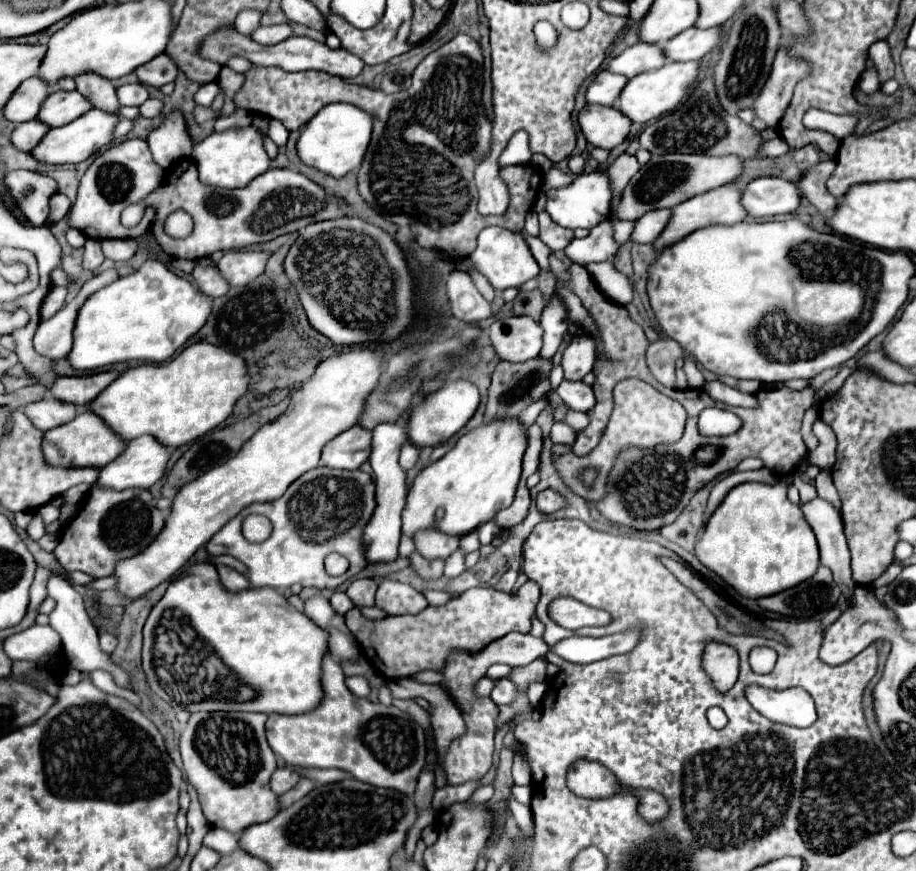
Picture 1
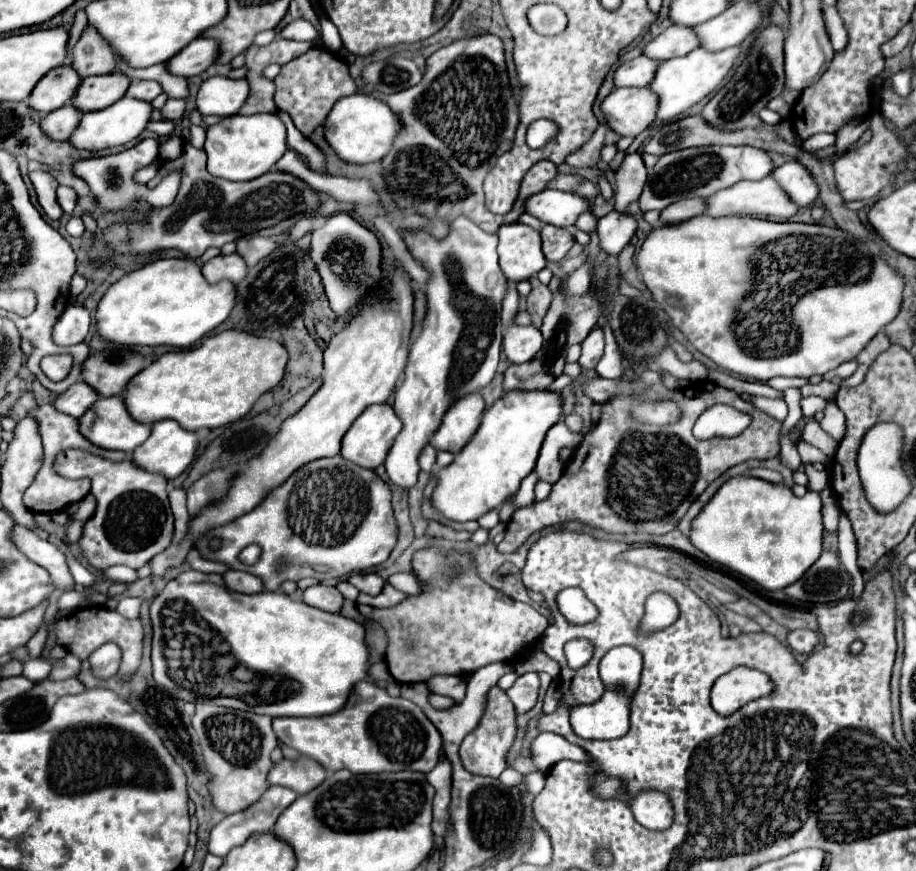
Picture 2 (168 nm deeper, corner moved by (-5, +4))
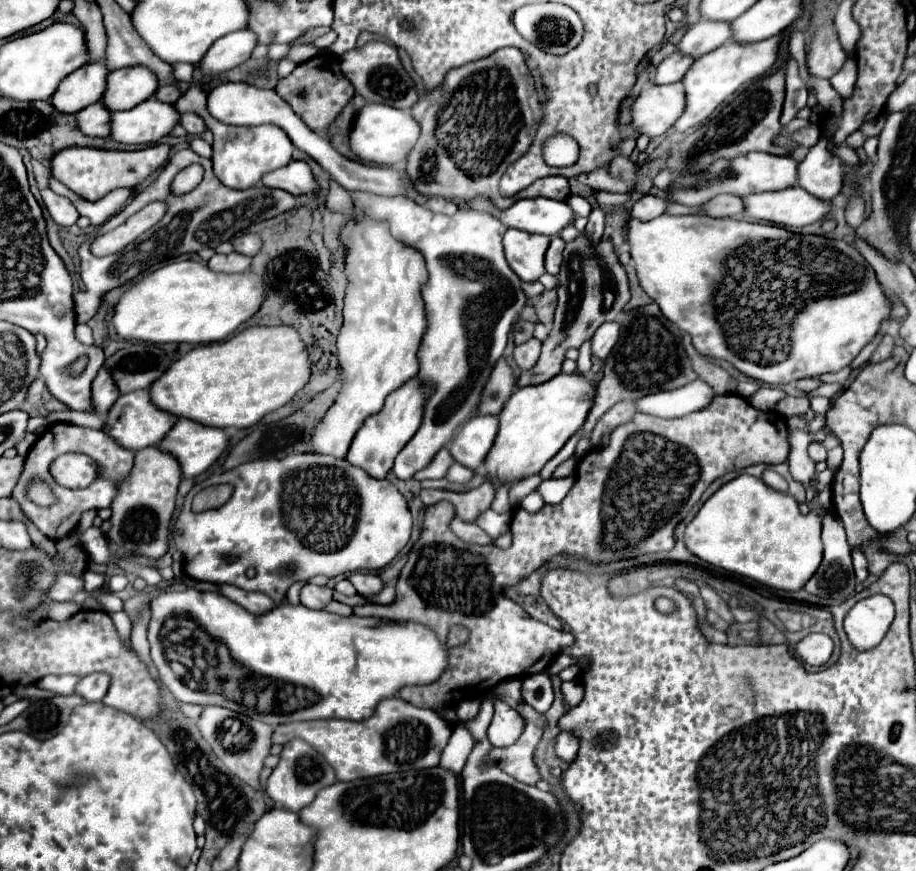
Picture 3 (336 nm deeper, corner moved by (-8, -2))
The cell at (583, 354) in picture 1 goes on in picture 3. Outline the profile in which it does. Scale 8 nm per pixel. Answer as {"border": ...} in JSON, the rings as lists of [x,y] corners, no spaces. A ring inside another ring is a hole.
{"border":[[[607,322],[607,324],[599,326],[591,338],[593,356],[597,356],[599,360],[605,360],[617,342],[617,336],[619,336],[619,324],[617,322]]]}

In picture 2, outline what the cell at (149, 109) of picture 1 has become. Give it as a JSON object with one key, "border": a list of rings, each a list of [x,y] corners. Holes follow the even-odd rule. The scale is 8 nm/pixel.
{"border":[[[168,100],[166,106],[162,108],[162,114],[164,114],[164,118],[176,122],[176,120],[180,120],[184,116],[184,110],[186,110],[184,100]]]}

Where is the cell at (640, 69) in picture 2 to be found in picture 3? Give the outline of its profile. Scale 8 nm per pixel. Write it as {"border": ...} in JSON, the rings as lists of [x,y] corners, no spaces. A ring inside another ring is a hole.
{"border":[[[673,52],[667,56],[661,64],[653,68],[653,76],[649,78],[651,84],[673,84],[683,78],[683,72],[687,72],[687,66],[693,64],[691,56],[683,56],[681,52]]]}

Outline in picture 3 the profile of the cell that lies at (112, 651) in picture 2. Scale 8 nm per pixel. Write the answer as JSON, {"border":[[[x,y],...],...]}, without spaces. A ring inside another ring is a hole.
{"border":[[[95,672],[95,674],[85,676],[77,684],[77,690],[75,692],[79,692],[87,702],[91,702],[91,700],[103,700],[103,696],[109,690],[109,684],[111,684],[111,676],[109,674]]]}

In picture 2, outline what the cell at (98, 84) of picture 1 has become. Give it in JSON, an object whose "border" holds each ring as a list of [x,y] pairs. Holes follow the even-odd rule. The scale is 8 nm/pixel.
{"border":[[[86,26],[74,44],[72,66],[82,78],[116,72],[114,50],[104,38],[100,38],[100,34],[96,34],[94,26]]]}

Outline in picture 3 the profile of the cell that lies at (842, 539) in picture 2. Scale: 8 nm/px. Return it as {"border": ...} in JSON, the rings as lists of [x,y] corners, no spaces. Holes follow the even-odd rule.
{"border":[[[859,548],[851,550],[851,558],[853,558],[853,568],[855,568],[855,576],[859,582],[863,582],[867,578],[867,558]]]}

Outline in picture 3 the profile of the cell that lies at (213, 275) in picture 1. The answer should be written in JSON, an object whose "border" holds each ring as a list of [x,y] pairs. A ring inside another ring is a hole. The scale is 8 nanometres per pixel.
{"border":[[[233,252],[233,254],[215,254],[207,266],[213,270],[213,272],[225,272],[225,274],[241,274],[241,272],[247,272],[249,270],[249,264],[251,264],[251,258],[249,256],[243,256],[239,252]]]}

